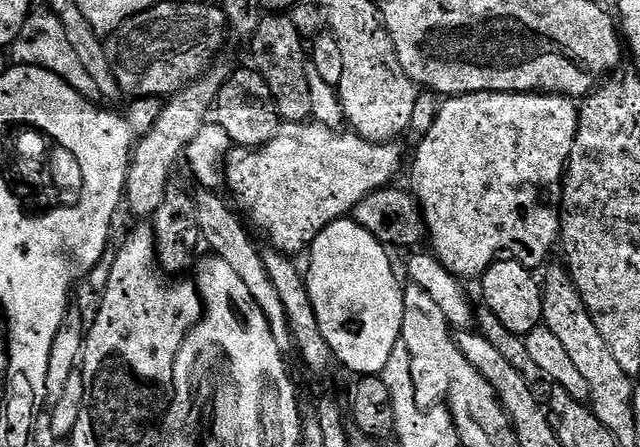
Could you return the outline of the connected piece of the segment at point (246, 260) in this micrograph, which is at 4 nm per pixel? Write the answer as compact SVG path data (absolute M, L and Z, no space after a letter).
M202 192L197 195L198 199L198 226L202 229L201 241L206 242L214 249L213 253L217 257L224 259L236 271L236 276L248 284L248 292L252 292L252 298L264 312L268 320L268 326L272 328L272 336L276 336L276 344L284 352L295 349L294 337L290 334L288 316L284 312L284 304L280 300L280 295L276 293L276 288L264 268L264 260L259 247L254 247L254 242L250 239L250 234L246 231L247 223L241 217L230 211L230 206L224 199L218 198L217 193Z

